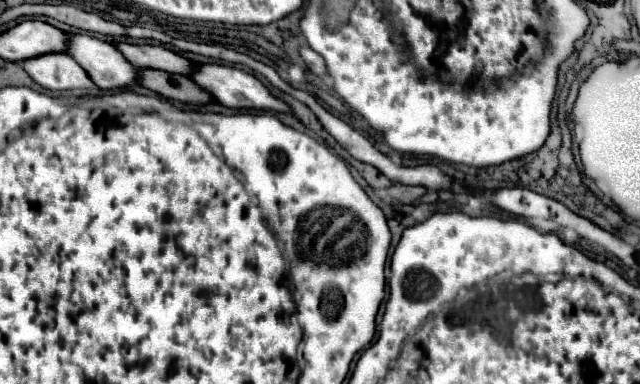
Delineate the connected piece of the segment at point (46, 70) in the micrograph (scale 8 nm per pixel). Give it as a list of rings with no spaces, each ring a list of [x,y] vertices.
[[[50,53],[50,55],[42,55],[42,57],[30,57],[30,61],[20,61],[20,65],[44,89],[66,91],[66,89],[92,89],[94,87],[94,83],[86,75],[86,71],[82,67],[78,67],[78,63],[68,53]]]

